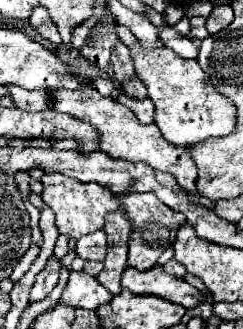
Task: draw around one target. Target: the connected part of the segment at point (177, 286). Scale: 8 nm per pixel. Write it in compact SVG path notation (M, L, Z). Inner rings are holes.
M127 266L121 276L121 286L131 290L133 294L159 296L163 300L181 304L185 308L193 308L201 302L201 294L191 284L165 274L161 266L153 266L147 272L139 272Z

